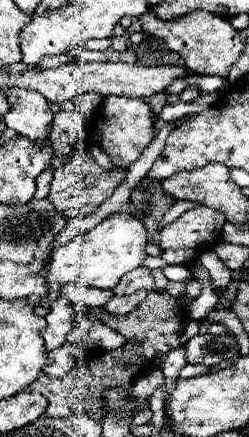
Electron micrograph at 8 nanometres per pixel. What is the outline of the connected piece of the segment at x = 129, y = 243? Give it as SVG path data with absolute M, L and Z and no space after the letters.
M116 213L106 217L100 225L92 231L78 235L72 243L56 249L52 253L50 269L48 269L48 283L74 283L74 285L88 285L96 289L114 289L120 277L136 267L142 265L146 255L146 227L140 219L128 213Z

